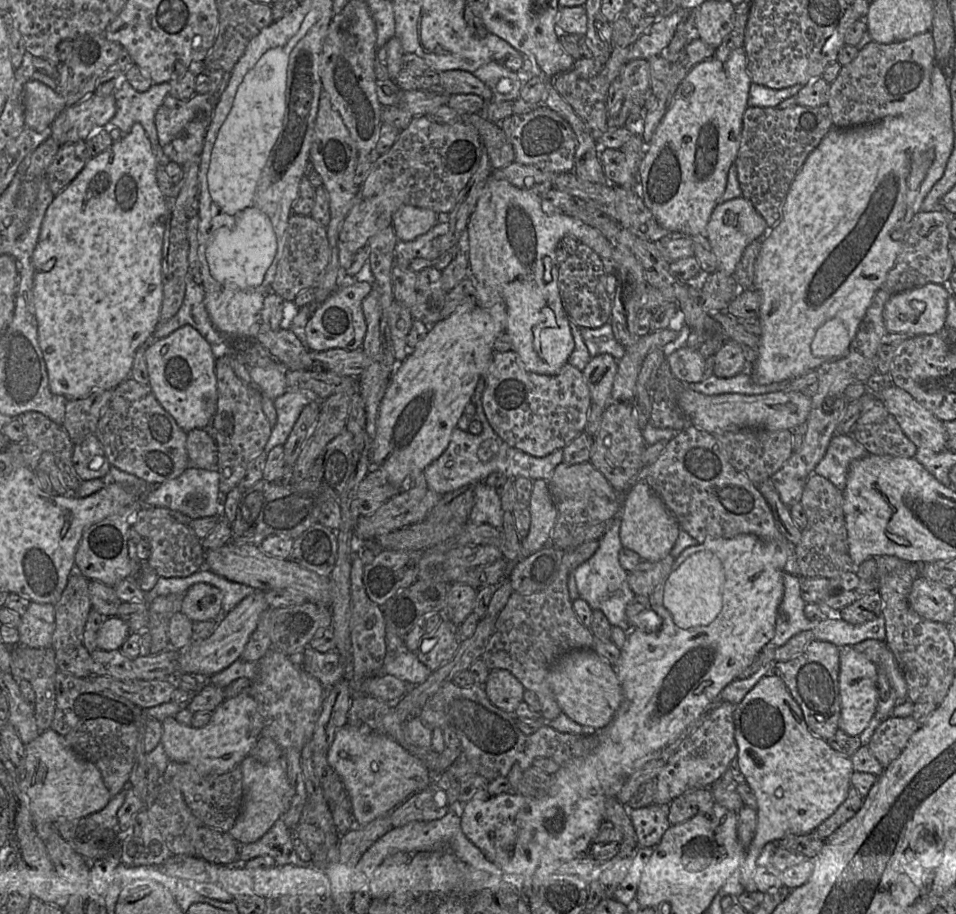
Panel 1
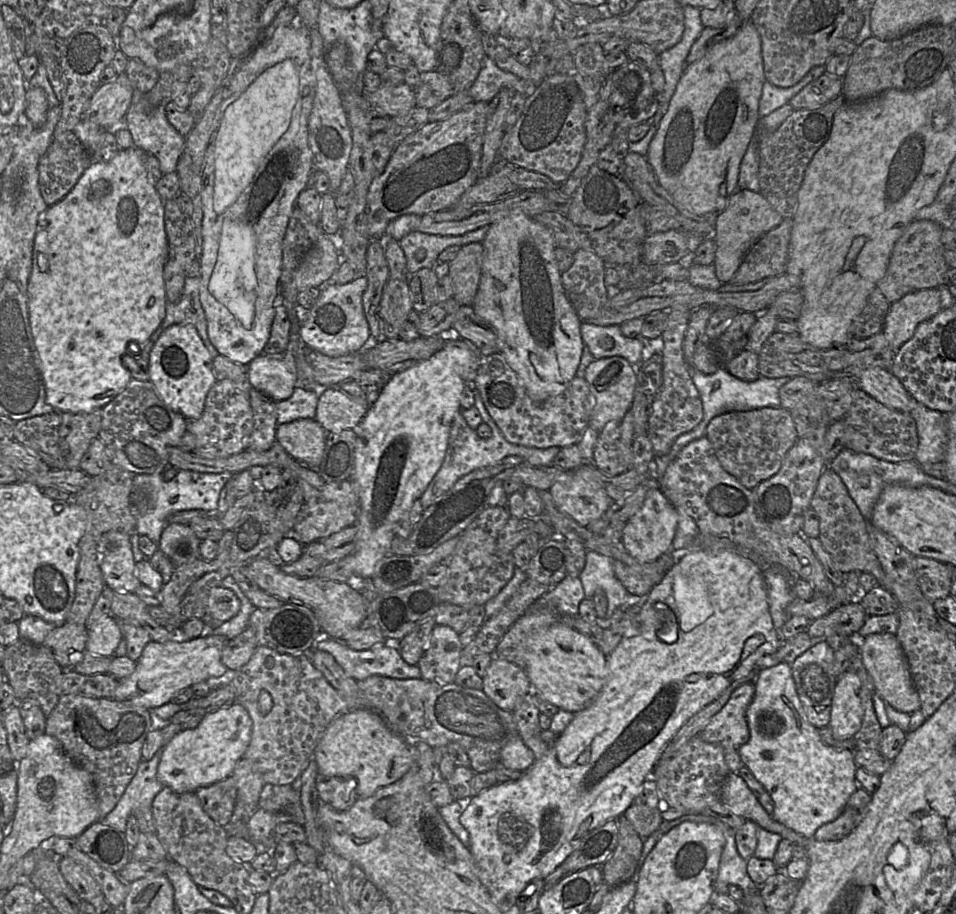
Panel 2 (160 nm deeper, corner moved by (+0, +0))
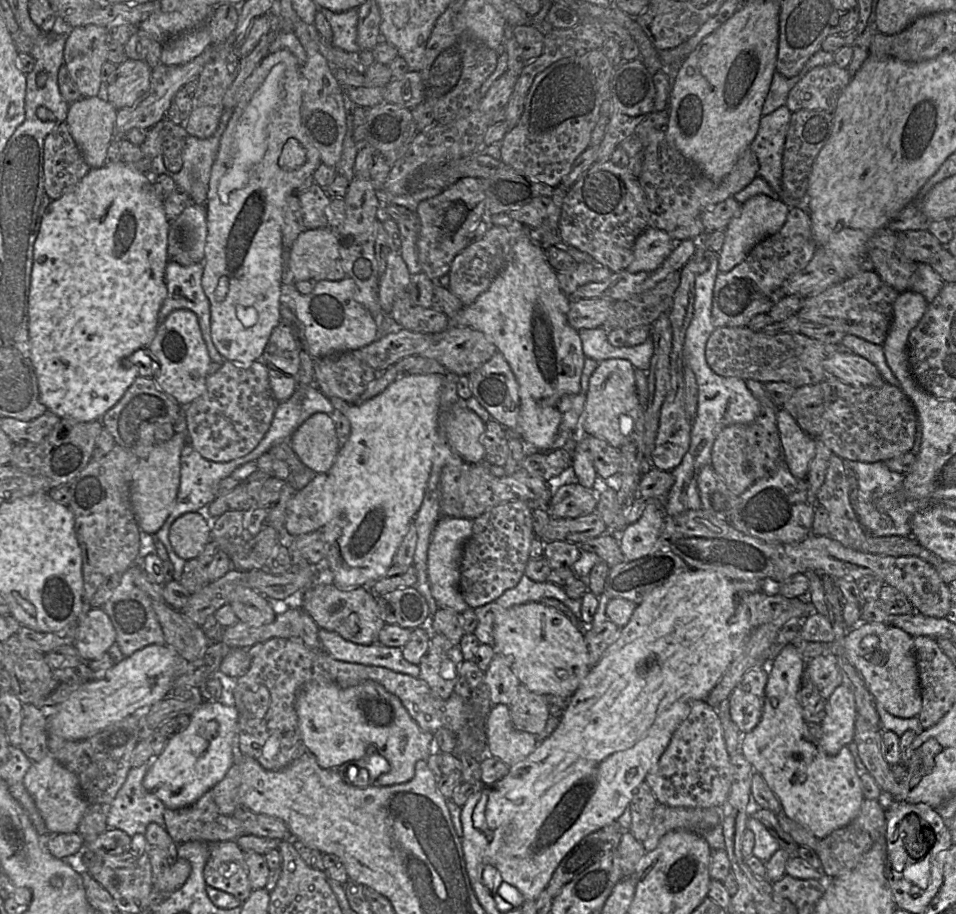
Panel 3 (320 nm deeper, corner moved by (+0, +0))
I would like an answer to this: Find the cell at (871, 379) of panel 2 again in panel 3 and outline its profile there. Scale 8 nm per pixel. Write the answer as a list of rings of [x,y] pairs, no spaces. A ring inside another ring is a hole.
[[[851,351],[829,356],[823,367],[828,376],[854,387],[881,387],[886,383],[874,364]]]

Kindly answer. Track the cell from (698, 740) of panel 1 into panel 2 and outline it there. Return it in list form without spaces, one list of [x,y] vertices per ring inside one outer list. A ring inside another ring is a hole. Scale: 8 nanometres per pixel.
[[[754,683],[742,684],[698,736],[705,742],[720,744],[724,749],[738,750],[749,739],[746,711],[754,694]]]

